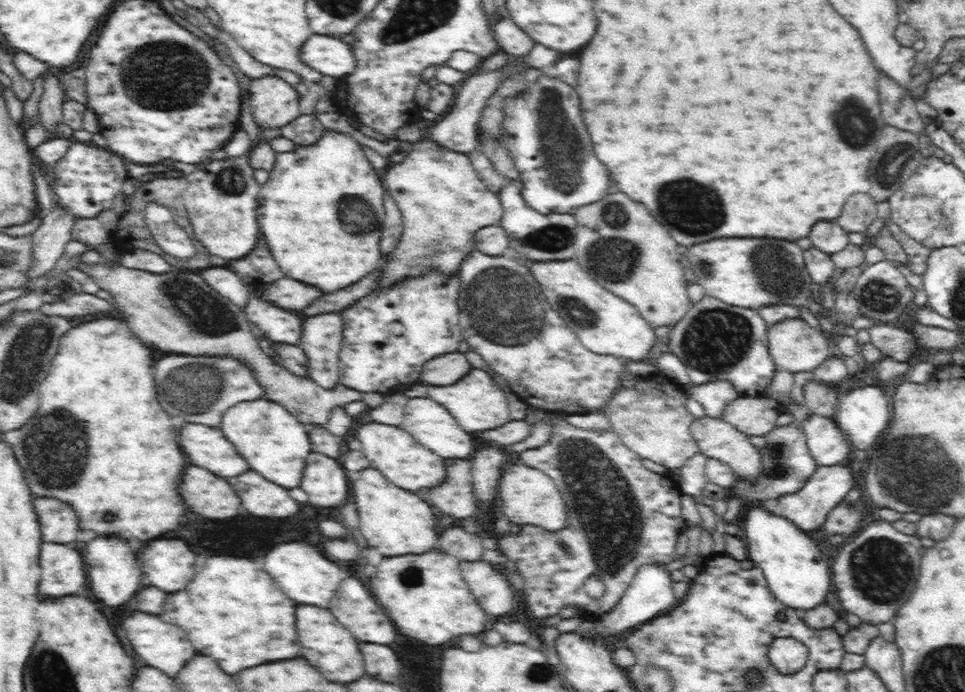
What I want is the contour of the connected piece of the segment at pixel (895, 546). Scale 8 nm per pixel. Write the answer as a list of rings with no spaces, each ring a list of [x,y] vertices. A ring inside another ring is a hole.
[[[872,522],[851,539],[838,550],[836,558],[832,560],[831,578],[836,586],[838,600],[844,610],[860,616],[865,622],[876,625],[888,622],[912,596],[920,572],[920,560],[926,548],[918,537],[914,538],[914,534],[899,532],[888,522]]]

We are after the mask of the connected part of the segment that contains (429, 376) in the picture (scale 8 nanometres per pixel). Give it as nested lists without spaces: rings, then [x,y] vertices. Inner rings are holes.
[[[448,352],[426,361],[420,372],[421,381],[428,385],[448,386],[460,380],[470,370],[470,362],[464,353]]]

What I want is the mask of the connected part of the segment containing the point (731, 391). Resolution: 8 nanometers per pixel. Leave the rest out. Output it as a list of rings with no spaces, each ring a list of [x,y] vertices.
[[[714,379],[702,384],[692,384],[689,396],[704,407],[707,416],[721,418],[724,408],[741,395],[729,380]]]

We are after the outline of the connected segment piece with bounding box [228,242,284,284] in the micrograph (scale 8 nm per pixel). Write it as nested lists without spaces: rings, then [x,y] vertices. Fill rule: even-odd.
[[[258,242],[258,246],[248,253],[246,258],[240,258],[234,262],[236,266],[228,266],[245,283],[266,282],[271,283],[278,278],[284,278],[284,272],[274,262],[268,246],[264,242]],[[254,278],[254,280],[252,280]]]

